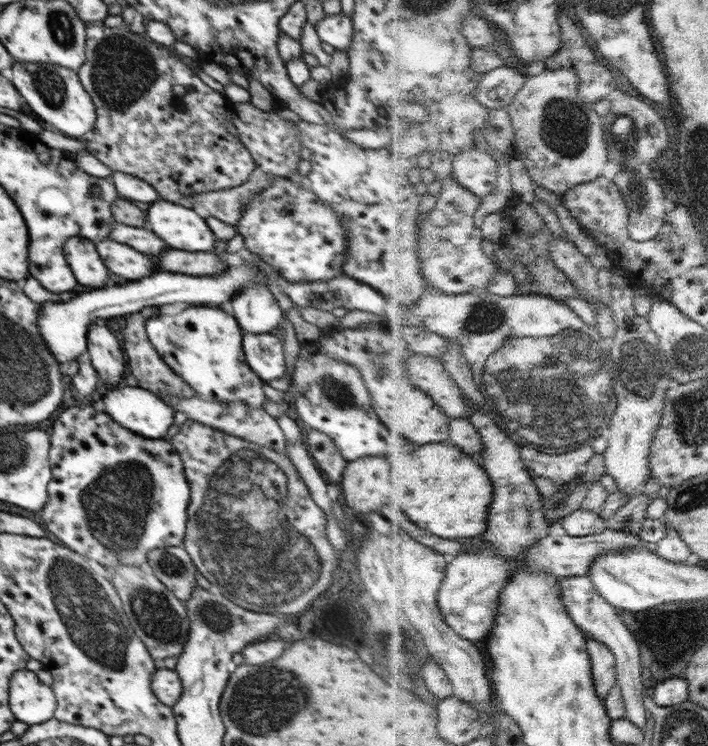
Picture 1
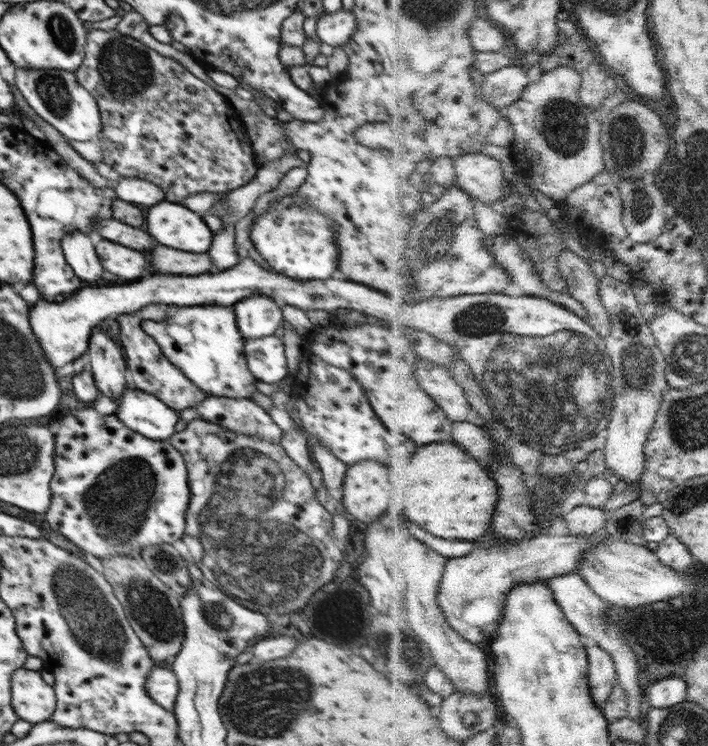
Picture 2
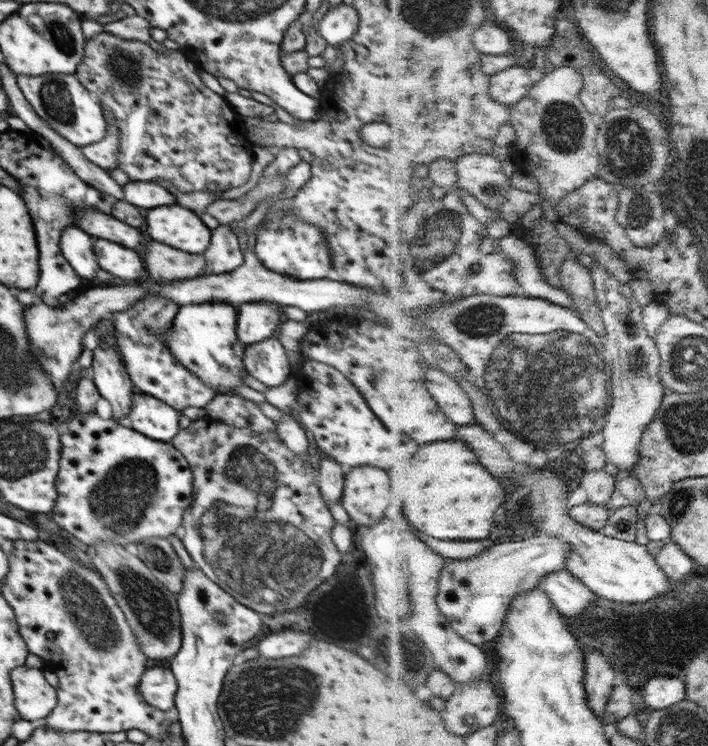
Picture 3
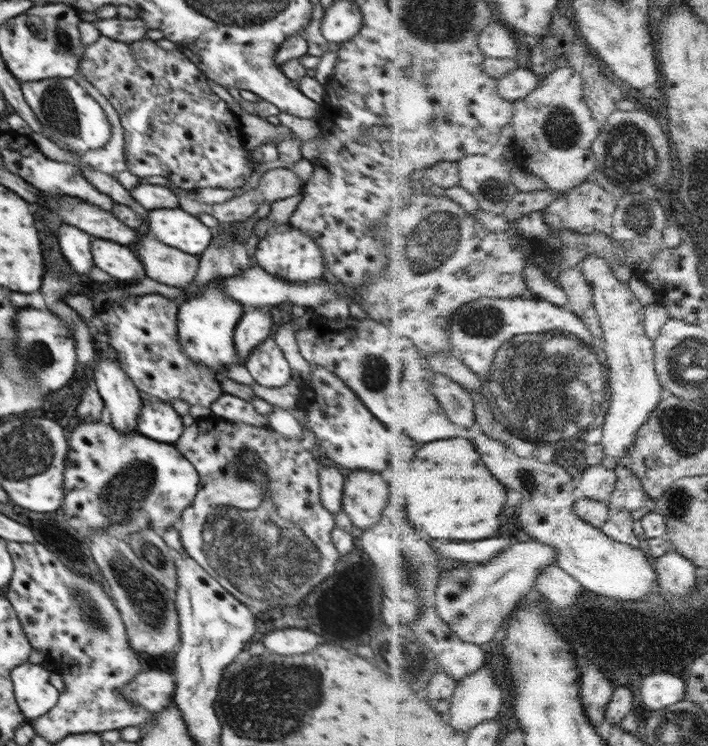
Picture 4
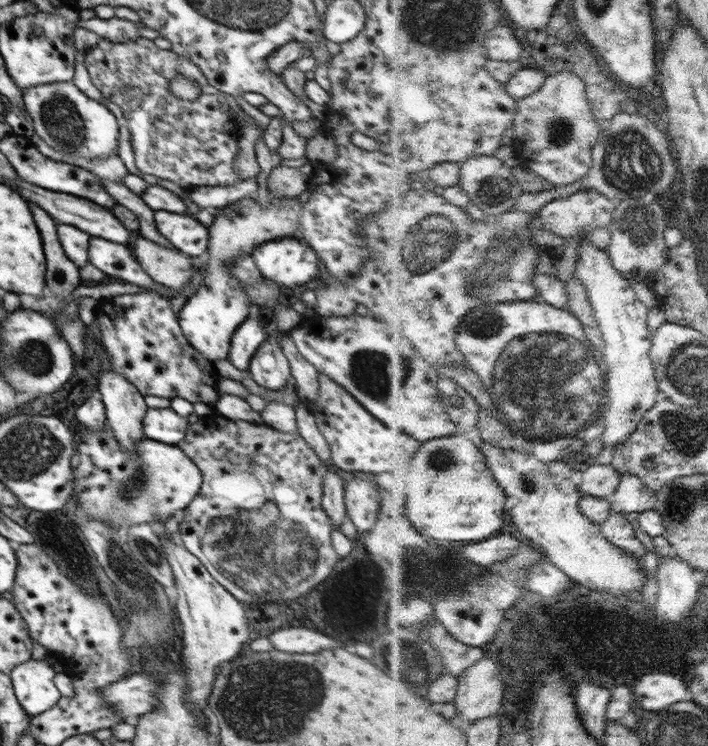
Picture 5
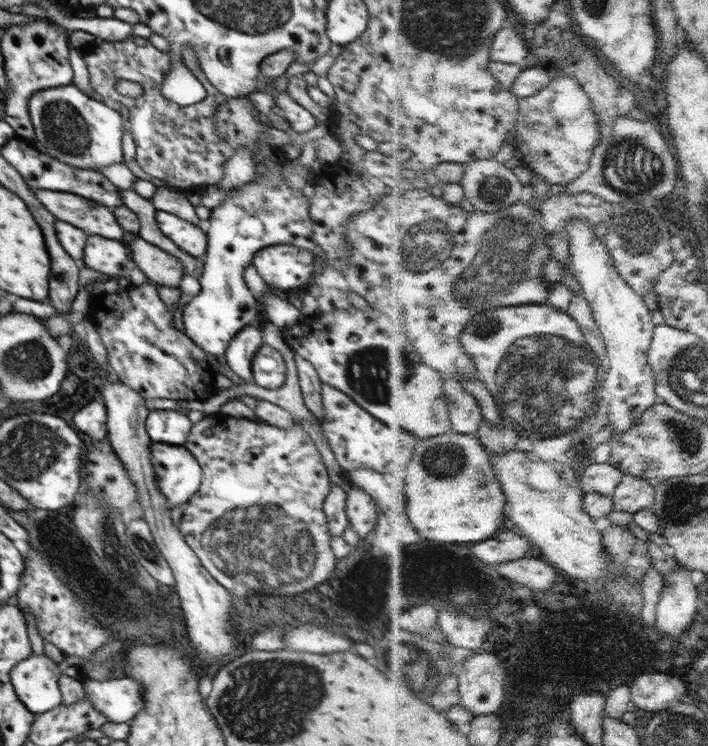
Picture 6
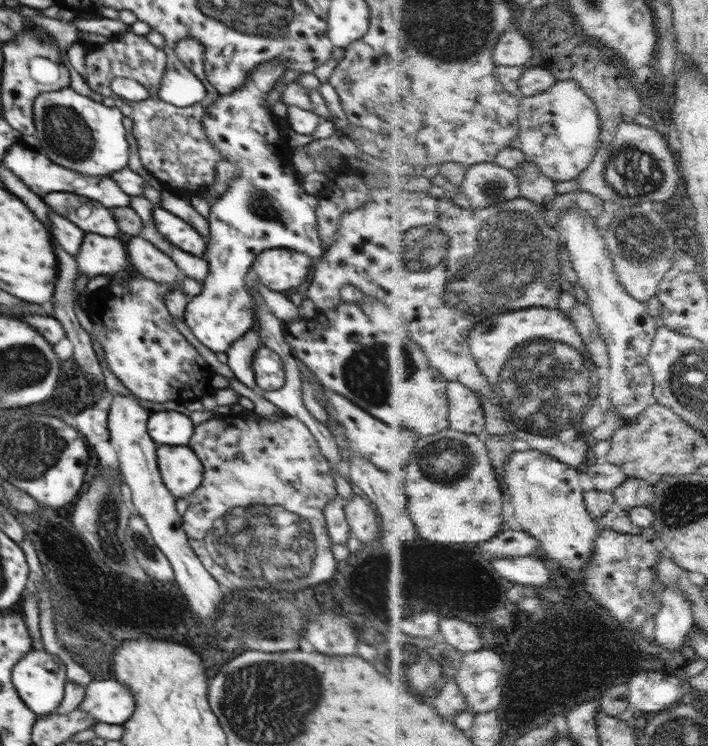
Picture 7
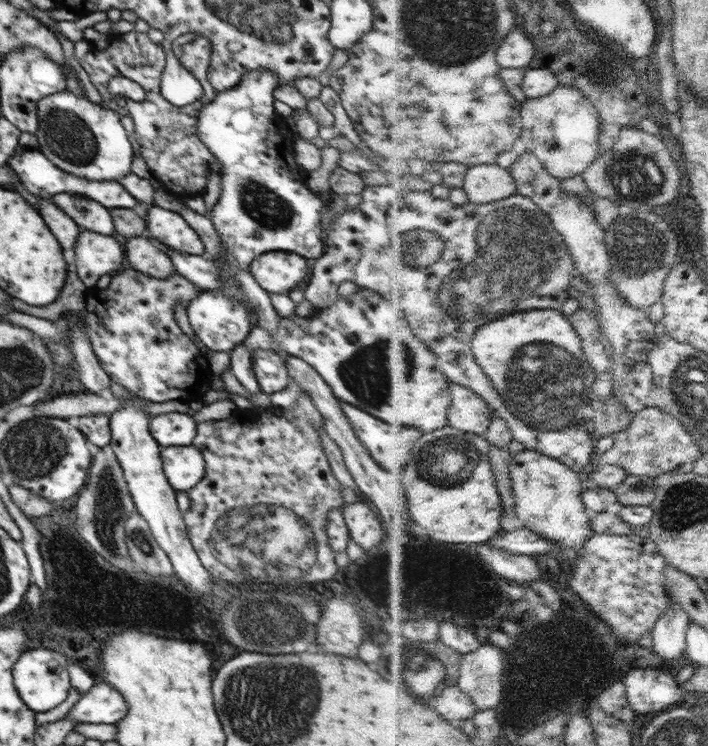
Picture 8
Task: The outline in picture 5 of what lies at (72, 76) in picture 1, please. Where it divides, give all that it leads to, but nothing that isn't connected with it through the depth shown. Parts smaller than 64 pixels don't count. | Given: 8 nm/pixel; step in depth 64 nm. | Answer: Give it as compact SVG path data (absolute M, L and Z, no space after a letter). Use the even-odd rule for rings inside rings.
M56 81L26 88L23 105L35 132L48 146L60 153L72 153L95 160L118 153L119 124L104 104L81 92L73 81Z

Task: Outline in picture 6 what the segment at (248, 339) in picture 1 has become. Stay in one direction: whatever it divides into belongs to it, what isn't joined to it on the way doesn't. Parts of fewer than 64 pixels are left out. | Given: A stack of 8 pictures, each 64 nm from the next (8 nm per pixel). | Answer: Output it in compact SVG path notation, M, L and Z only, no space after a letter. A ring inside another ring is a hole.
M263 344L252 359L253 382L267 389L280 388L286 380L286 361L280 351Z

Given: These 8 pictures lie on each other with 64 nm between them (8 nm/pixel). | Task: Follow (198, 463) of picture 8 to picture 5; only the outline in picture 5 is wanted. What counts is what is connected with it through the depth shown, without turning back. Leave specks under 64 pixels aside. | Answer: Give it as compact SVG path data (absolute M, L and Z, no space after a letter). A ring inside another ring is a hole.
M75 427L75 434L72 498L78 500L77 526L93 519L114 529L130 529L135 525L154 527L173 515L180 515L198 495L202 473L177 445L142 439L134 447L134 453L130 453L107 427L100 431Z

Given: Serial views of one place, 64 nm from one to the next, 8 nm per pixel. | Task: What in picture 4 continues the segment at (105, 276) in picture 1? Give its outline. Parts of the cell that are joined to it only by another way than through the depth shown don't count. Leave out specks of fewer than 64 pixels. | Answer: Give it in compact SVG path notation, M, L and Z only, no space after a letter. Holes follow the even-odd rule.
M62 224L57 229L57 240L62 256L66 258L74 273L85 276L94 268L94 259L90 242L90 234L72 225Z

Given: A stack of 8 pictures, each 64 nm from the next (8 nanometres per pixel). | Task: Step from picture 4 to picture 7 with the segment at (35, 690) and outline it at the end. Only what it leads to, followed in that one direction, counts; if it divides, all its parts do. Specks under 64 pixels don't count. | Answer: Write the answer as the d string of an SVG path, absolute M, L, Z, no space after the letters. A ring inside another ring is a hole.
M36 648L14 665L11 680L16 692L32 712L38 716L49 714L60 706L65 698L66 665L60 658Z

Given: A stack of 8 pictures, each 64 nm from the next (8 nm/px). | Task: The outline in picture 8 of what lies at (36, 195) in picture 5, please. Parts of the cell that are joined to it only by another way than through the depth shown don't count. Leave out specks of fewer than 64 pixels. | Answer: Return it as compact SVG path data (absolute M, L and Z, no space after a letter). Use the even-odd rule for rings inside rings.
M54 194L52 202L68 214L80 228L88 228L98 234L114 234L114 224L110 218L110 212L98 204L90 202L90 198L84 198L82 194Z

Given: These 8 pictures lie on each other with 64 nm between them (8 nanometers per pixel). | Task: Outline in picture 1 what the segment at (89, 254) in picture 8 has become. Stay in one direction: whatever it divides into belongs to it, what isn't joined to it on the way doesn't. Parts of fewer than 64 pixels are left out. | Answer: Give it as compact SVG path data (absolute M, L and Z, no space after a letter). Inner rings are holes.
M104 240L95 244L95 247L108 270L122 276L127 282L146 278L154 272L152 260L126 244Z

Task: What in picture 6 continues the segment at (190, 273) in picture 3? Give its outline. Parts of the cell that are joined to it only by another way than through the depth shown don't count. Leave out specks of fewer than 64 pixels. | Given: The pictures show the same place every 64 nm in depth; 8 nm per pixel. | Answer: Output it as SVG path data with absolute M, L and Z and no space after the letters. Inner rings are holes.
M142 238L132 240L130 252L132 252L132 258L138 264L138 268L152 280L152 283L170 288L180 287L180 280L185 272L184 265L176 256L156 248L154 244L150 244Z

